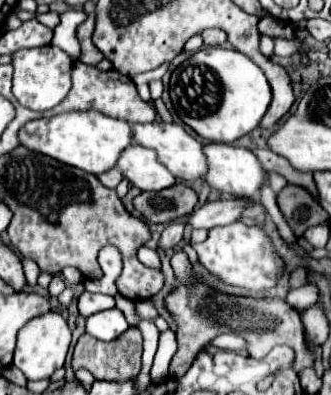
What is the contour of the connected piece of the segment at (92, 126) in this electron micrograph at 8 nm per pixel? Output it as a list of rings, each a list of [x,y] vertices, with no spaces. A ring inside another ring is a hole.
[[[84,110],[84,112],[64,112],[52,118],[40,118],[28,122],[20,130],[20,144],[52,156],[68,166],[76,166],[90,174],[102,174],[116,166],[122,150],[132,144],[132,126],[126,120],[116,120],[104,112]]]

